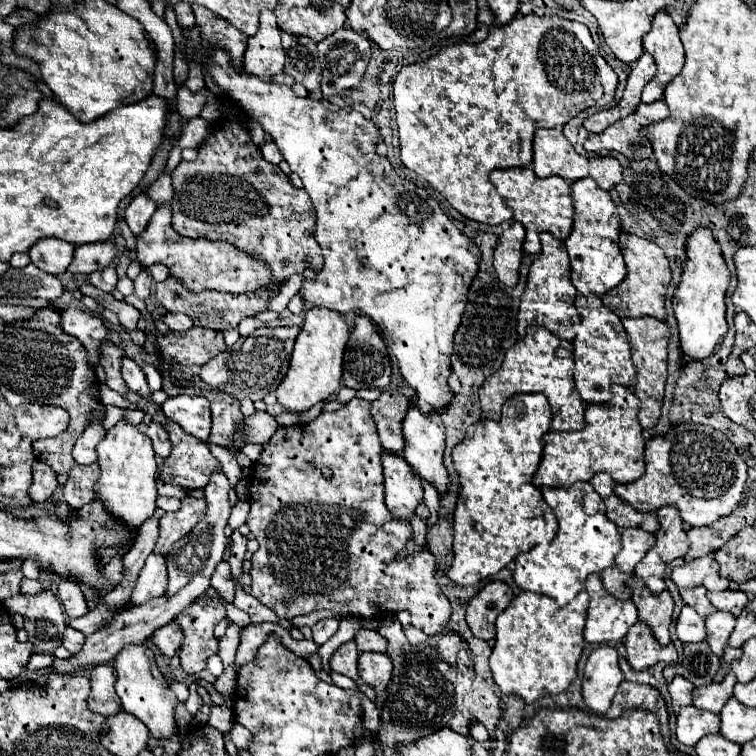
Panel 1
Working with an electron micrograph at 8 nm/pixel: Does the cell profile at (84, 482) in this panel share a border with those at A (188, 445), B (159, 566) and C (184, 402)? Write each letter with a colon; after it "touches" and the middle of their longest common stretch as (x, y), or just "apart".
A: apart
B: apart
C: apart

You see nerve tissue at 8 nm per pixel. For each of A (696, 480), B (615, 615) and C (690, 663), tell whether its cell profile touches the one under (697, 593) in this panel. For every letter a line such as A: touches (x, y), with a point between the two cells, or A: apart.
A: apart
B: apart
C: apart

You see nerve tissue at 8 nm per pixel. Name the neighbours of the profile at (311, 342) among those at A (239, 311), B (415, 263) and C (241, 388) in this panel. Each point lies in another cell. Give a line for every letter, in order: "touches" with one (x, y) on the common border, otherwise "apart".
A: apart
B: touches (329, 309)
C: touches (289, 359)

